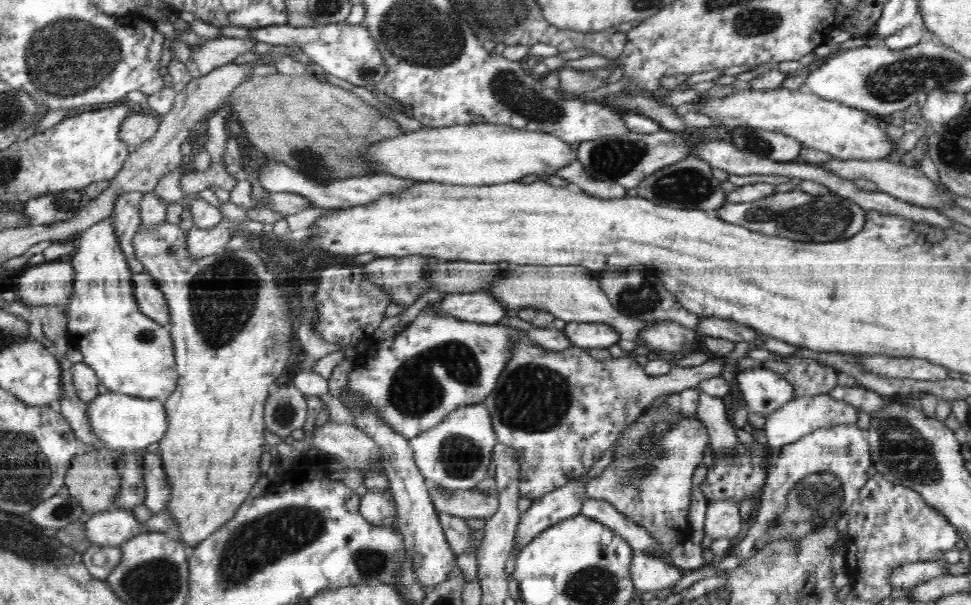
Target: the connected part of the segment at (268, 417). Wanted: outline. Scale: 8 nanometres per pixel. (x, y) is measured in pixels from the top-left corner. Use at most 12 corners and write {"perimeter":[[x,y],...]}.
{"perimeter":[[294,384],[271,387],[264,406],[266,433],[283,439],[308,418]]}

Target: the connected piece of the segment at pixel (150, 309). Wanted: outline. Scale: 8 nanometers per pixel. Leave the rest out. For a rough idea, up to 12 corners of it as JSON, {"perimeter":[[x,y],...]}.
{"perimeter":[[149,273],[133,274],[140,312],[169,322],[169,306]]}

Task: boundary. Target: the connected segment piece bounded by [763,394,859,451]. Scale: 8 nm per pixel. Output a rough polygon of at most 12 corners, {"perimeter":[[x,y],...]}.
{"perimeter":[[829,394],[800,397],[766,416],[779,451],[819,429],[857,424],[859,409]]}

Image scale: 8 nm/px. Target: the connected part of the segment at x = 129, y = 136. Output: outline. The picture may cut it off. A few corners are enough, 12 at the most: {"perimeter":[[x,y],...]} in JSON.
{"perimeter":[[128,114],[118,136],[130,153],[152,138],[159,127],[155,114]]}

